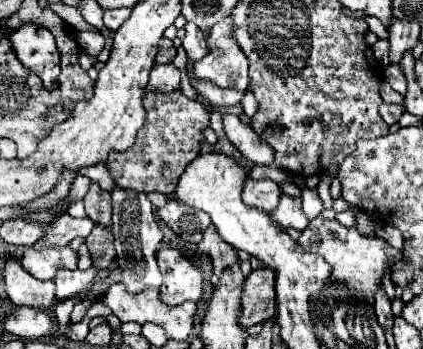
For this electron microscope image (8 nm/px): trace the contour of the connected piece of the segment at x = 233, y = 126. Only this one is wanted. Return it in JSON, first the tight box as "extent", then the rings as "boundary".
{"extent":[221,114,275,166],"boundary":[[[221,114],[223,116],[223,130],[227,138],[235,144],[235,148],[251,162],[255,164],[265,164],[265,166],[275,166],[275,160],[271,156],[271,148],[267,144],[259,142],[259,136],[253,134],[253,130],[241,122],[239,116],[235,114]]]}

